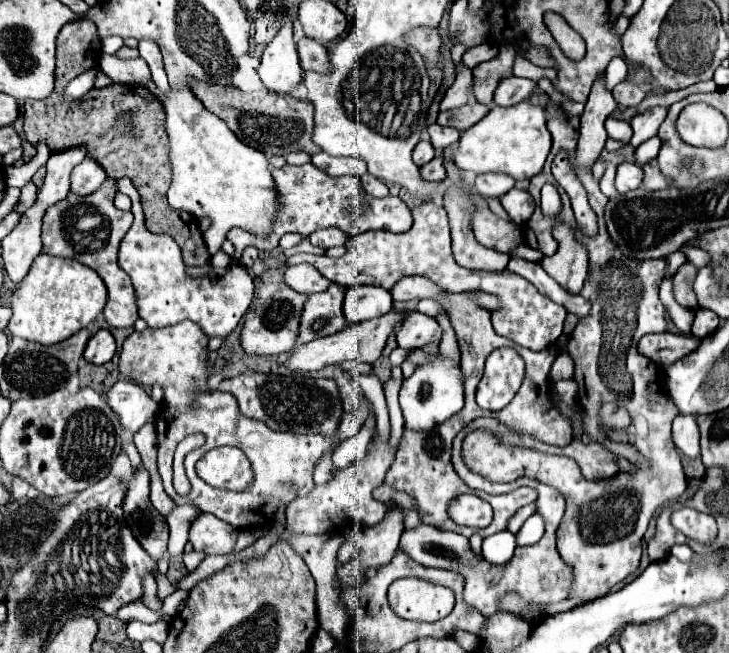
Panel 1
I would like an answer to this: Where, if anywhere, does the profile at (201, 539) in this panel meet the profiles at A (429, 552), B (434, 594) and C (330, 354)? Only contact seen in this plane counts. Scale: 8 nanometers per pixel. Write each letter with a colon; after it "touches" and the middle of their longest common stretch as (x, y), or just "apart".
A: apart
B: apart
C: apart

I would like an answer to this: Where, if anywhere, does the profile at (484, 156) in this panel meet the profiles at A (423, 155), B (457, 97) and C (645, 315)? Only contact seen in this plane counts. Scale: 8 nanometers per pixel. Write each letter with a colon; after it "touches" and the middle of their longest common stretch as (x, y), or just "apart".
A: apart
B: apart
C: touches (549, 151)

